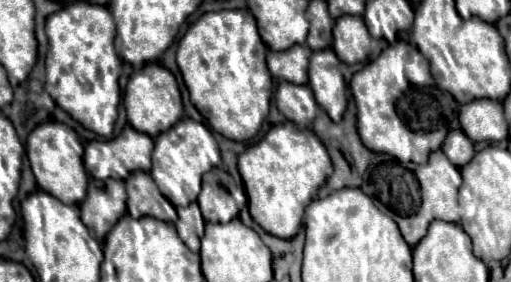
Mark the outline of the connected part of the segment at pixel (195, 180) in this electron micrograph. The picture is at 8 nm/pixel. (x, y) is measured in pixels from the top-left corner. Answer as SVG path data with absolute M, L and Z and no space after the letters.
M183 118L181 122L177 122L177 126L171 126L169 130L165 130L165 134L159 134L155 138L151 160L151 176L157 182L161 194L169 198L173 206L189 206L191 202L195 202L201 192L201 176L211 168L221 166L219 146L211 130L203 122L195 122L191 118Z

